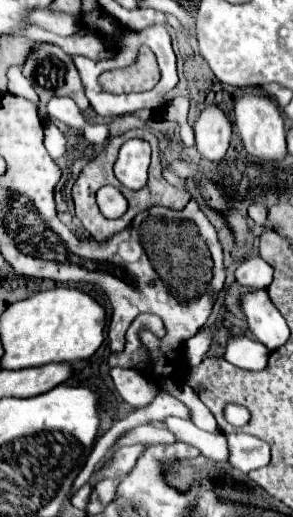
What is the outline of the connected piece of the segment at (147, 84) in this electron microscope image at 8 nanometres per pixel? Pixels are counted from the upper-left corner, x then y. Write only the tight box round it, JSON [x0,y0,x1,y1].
[98,47,160,93]

